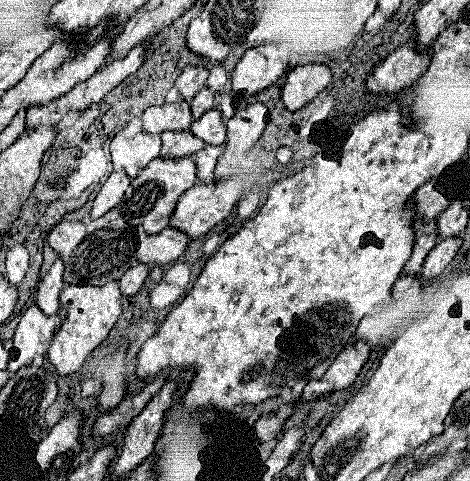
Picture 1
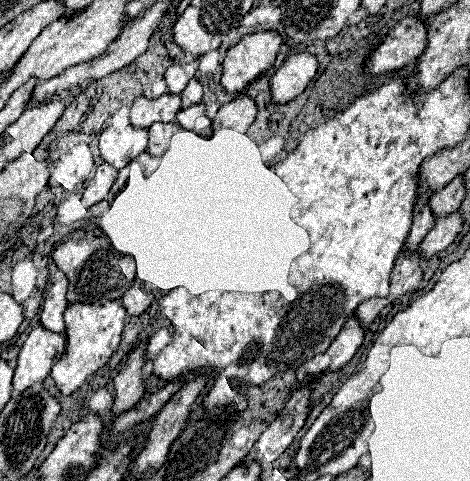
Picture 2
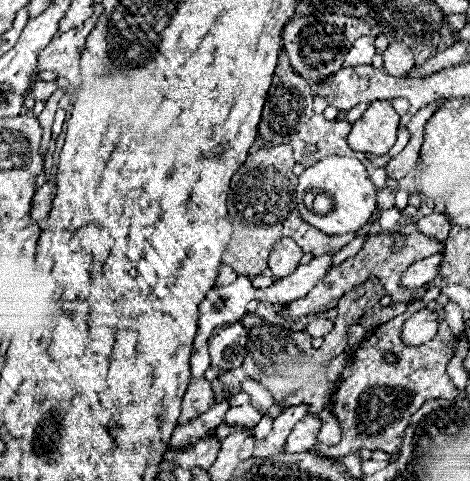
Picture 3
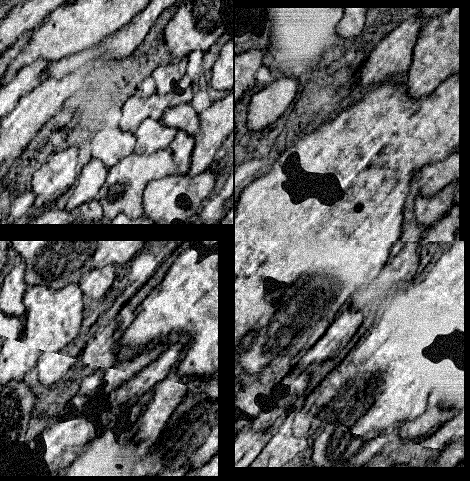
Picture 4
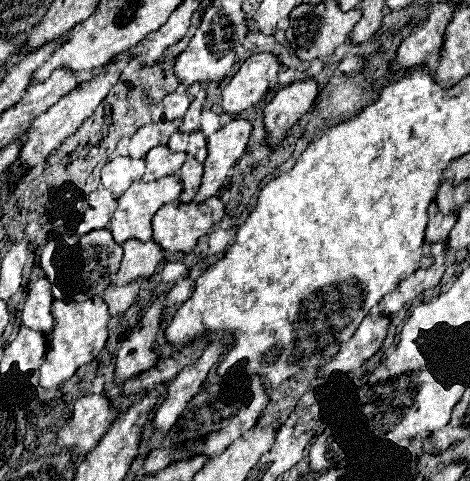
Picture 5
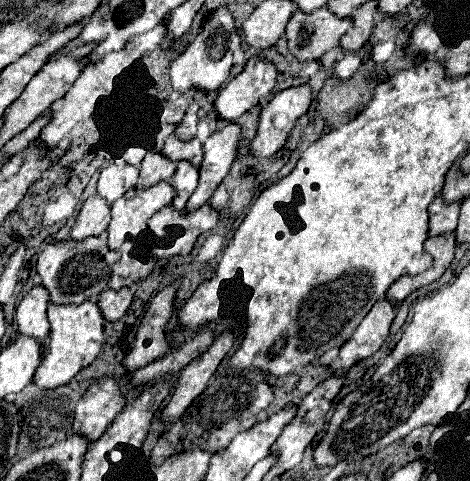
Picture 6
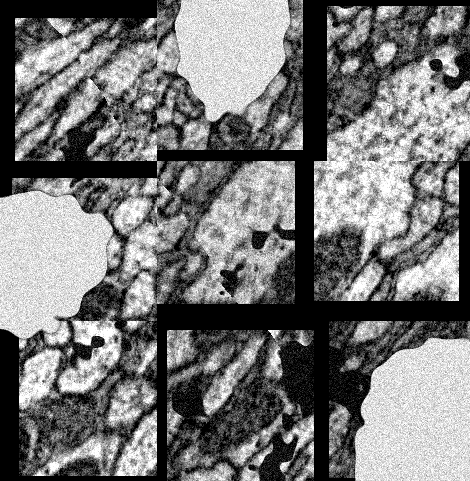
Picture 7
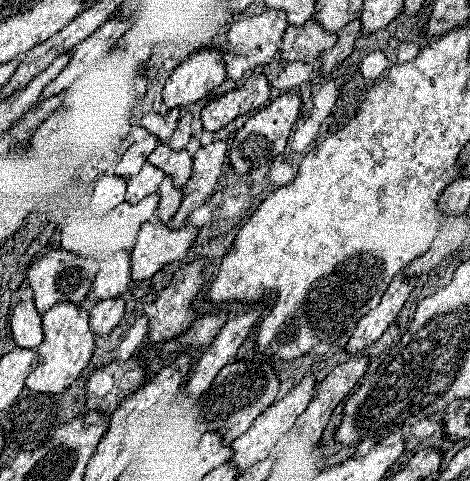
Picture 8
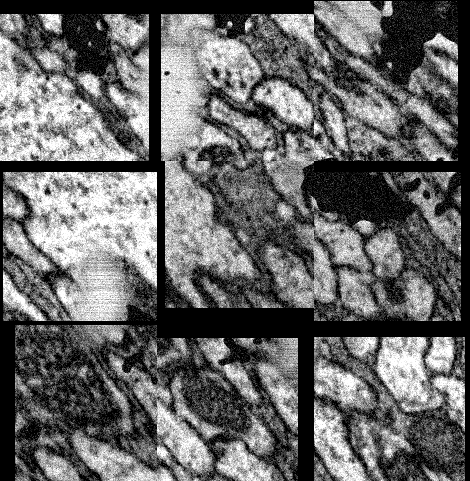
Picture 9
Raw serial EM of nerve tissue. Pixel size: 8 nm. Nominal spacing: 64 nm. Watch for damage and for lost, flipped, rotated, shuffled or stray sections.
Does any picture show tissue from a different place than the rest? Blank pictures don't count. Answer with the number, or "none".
3

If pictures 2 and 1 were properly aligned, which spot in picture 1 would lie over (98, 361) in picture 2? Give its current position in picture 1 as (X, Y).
(90, 348)

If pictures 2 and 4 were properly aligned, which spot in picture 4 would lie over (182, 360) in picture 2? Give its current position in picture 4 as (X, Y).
(145, 338)

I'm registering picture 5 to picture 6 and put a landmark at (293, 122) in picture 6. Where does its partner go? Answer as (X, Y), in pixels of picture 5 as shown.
(293, 122)

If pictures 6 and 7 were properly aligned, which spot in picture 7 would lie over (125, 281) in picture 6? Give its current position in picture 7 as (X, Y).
(143, 308)

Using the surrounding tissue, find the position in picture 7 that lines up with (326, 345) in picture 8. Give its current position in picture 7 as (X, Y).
(334, 332)

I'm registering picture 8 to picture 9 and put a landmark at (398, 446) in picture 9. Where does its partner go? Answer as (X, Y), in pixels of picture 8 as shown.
(65, 430)

